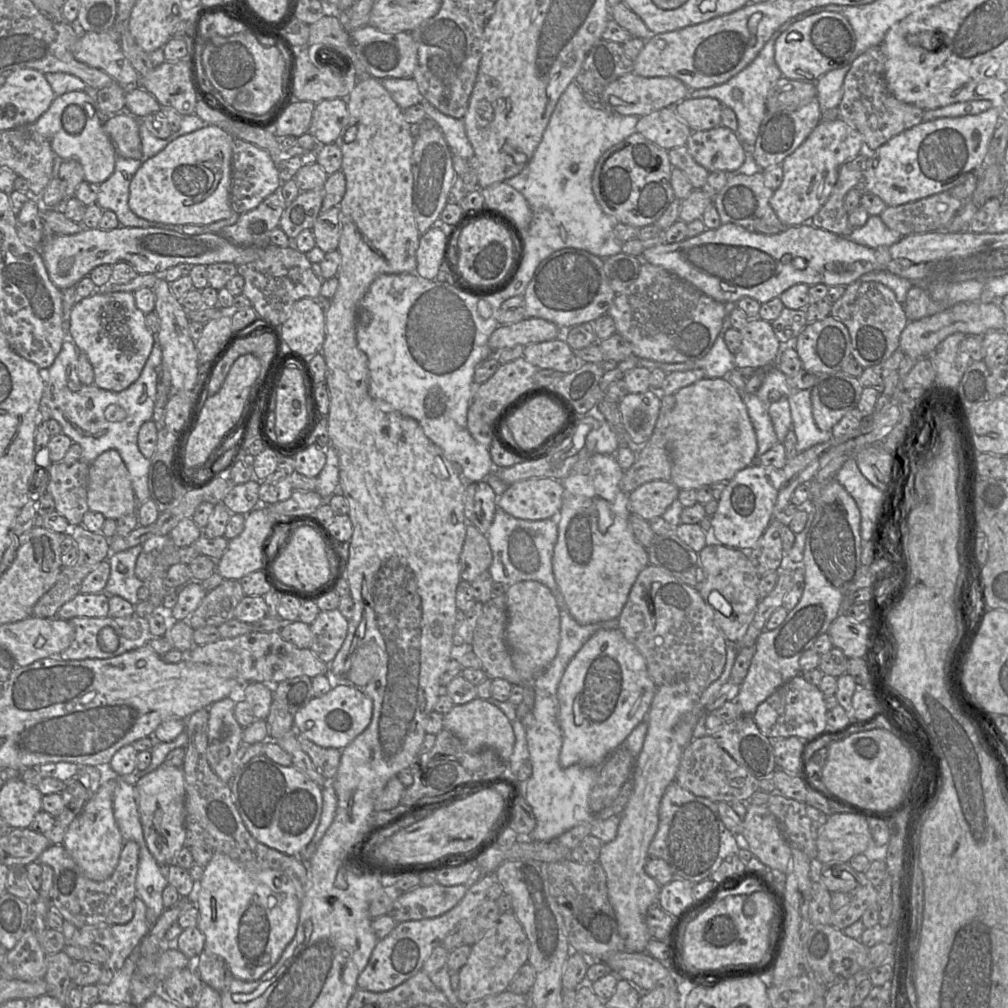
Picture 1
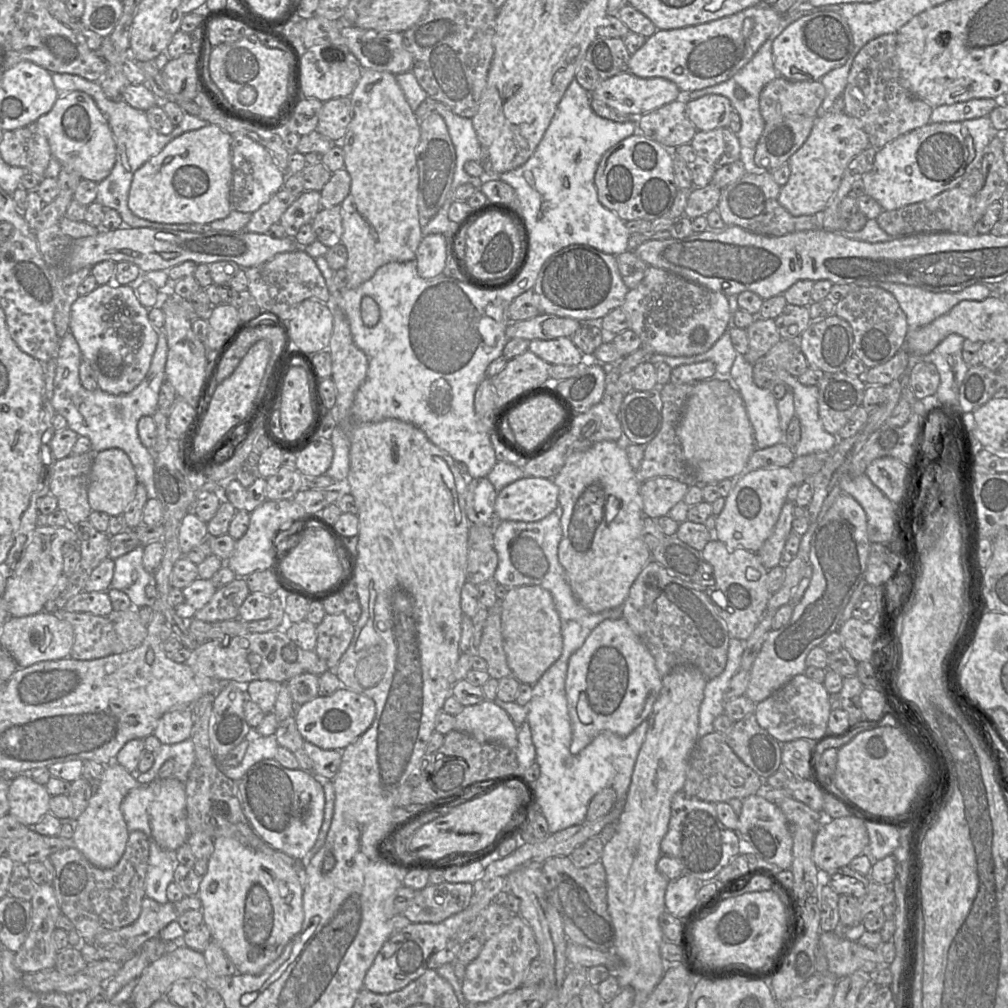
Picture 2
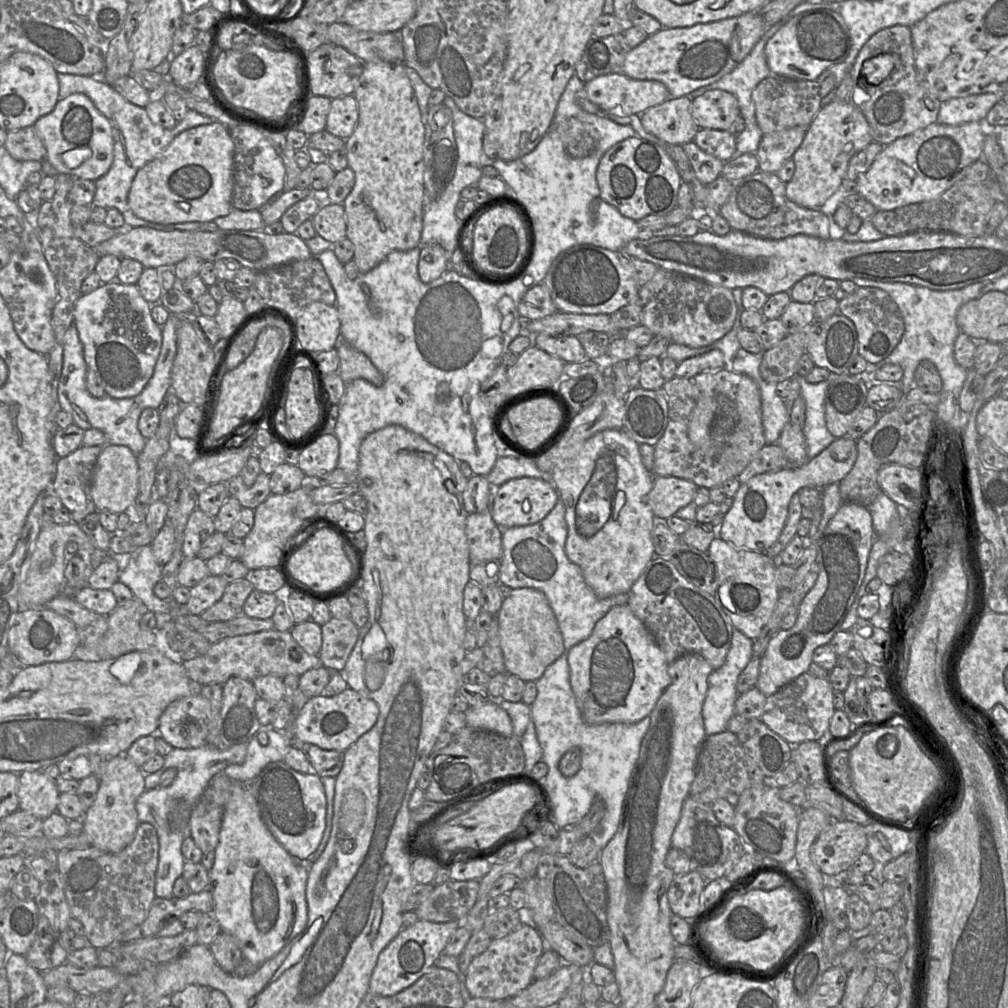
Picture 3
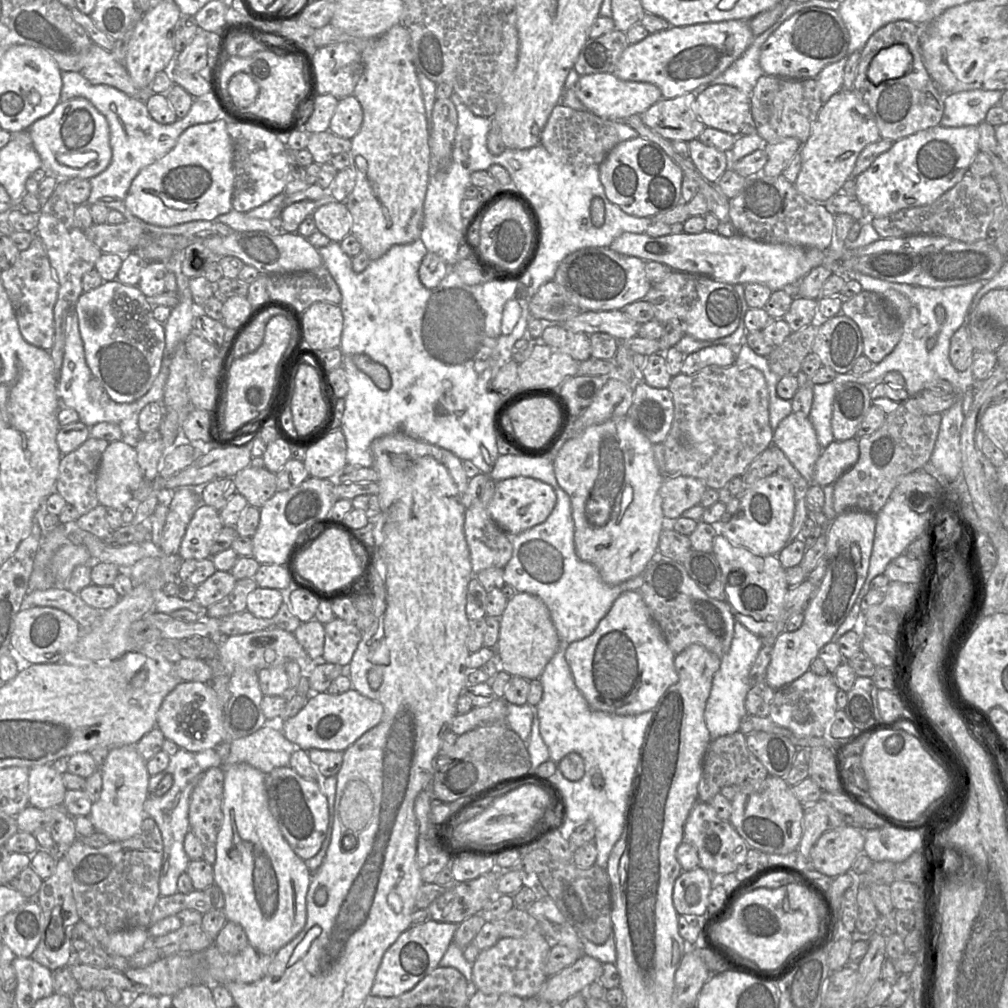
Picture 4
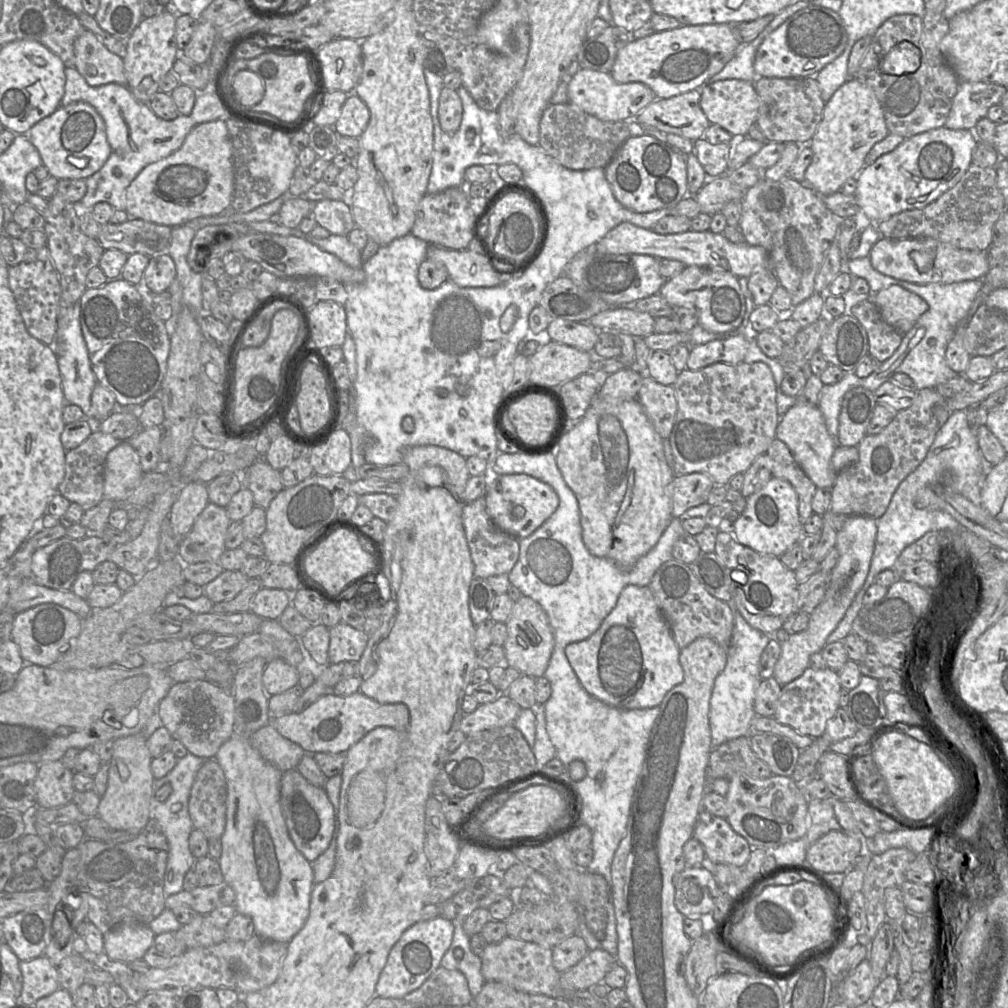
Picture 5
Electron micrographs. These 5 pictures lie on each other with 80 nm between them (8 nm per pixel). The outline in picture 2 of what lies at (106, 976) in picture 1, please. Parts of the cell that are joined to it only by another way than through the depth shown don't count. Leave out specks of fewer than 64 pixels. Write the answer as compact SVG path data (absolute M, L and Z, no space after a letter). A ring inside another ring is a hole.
M197 895L184 896L180 901L159 903L151 898L142 900L141 913L132 924L98 933L93 945L117 944L130 951L138 951L149 939L158 937L159 932L177 920L188 910L201 910L201 900Z

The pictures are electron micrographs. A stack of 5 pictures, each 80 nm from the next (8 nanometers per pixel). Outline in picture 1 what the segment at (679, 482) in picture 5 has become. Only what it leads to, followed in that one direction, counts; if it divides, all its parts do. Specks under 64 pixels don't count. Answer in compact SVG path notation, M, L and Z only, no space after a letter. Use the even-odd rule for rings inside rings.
M670 480L646 482L629 493L629 509L647 521L660 517L678 499L680 489Z

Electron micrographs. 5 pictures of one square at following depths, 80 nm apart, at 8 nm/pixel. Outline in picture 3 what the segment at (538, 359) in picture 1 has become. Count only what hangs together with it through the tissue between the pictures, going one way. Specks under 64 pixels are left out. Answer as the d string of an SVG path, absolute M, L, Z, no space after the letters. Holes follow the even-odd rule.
M539 333L534 335L534 344L565 363L579 363L587 358L585 350L576 336L551 336Z

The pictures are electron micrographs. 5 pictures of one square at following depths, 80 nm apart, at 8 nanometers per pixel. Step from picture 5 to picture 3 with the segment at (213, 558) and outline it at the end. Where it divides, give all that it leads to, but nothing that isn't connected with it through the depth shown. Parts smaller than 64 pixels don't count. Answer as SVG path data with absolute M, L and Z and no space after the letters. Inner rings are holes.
M199 508L193 510L187 520L182 551L185 557L197 557L202 543L216 532L214 517L205 514Z

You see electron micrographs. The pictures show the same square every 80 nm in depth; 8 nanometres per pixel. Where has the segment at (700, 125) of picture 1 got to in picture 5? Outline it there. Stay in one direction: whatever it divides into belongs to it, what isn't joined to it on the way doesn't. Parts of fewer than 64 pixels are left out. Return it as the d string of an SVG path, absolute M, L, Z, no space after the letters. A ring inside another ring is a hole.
M739 79L704 84L700 106L711 124L717 124L731 135L747 133L759 111L759 98L754 82Z

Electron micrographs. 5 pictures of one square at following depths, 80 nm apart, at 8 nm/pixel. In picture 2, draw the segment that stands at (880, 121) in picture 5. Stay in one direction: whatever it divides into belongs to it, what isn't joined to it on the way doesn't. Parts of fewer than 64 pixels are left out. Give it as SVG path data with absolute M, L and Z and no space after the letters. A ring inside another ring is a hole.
M819 112L803 145L789 158L790 177L778 201L793 216L815 215L838 189L849 162L870 146L866 132L845 112Z

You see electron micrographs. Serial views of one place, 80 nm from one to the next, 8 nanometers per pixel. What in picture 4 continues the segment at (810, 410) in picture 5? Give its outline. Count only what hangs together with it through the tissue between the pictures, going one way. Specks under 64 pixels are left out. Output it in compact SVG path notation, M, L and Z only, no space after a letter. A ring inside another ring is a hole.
M792 412L784 418L774 431L773 445L783 451L806 480L812 482L815 464L823 448L808 416Z

